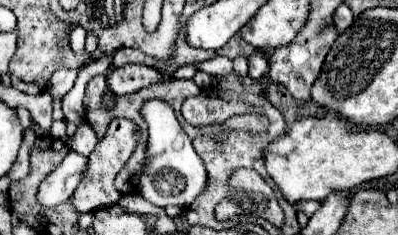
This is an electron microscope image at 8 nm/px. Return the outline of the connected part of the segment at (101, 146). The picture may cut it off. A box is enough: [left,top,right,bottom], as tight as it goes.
[72,118,138,214]

